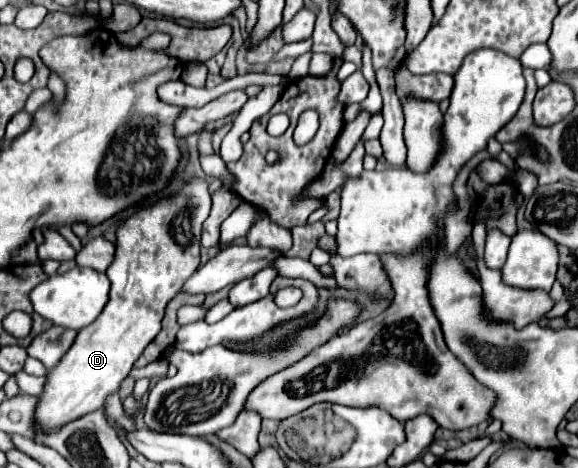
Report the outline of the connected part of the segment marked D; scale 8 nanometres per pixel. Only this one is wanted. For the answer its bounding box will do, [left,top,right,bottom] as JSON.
[35,175,211,429]

